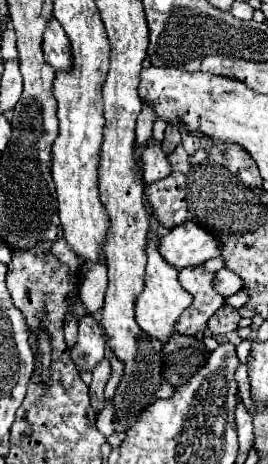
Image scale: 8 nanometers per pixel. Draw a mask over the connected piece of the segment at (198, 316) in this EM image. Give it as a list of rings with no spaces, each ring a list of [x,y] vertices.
[[[188,266],[180,270],[180,284],[192,294],[190,314],[182,314],[182,318],[176,320],[176,332],[184,336],[194,336],[196,332],[204,332],[210,316],[224,304],[224,298],[214,290],[214,274],[208,272],[204,266]]]

